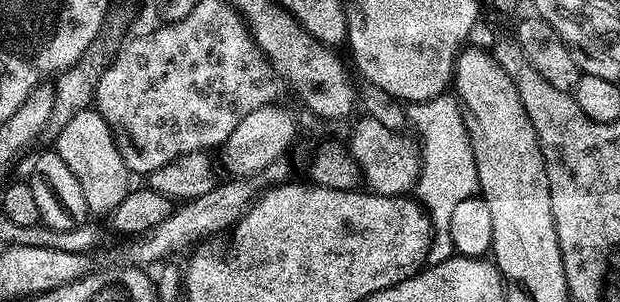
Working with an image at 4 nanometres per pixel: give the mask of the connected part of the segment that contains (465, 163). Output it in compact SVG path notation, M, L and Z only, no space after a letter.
M444 93L425 102L412 104L407 111L408 122L416 126L421 142L419 179L413 191L427 216L431 219L433 238L427 254L427 263L440 263L456 254L450 236L450 218L453 209L466 198L473 198L479 190L477 161L473 161L473 145L464 125L463 112L458 98Z

